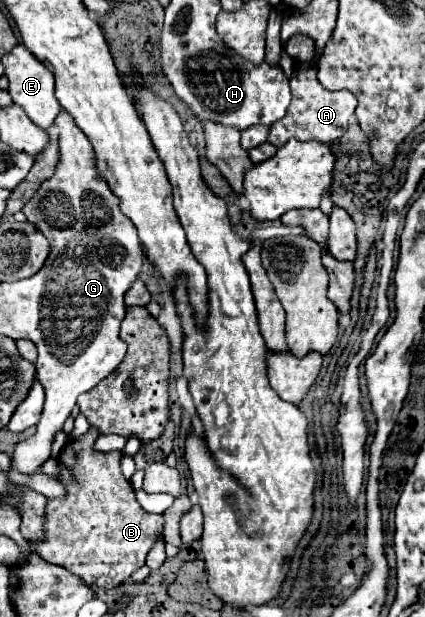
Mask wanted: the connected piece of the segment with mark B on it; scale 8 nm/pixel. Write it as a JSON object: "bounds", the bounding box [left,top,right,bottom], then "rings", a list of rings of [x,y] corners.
{"bounds":[27,427,163,589],"rings":[[[89,427],[87,433],[73,439],[69,445],[65,445],[65,449],[59,455],[59,463],[57,463],[59,469],[65,473],[59,473],[57,481],[67,489],[67,495],[59,499],[47,499],[45,513],[43,513],[45,535],[41,541],[27,541],[27,545],[31,551],[39,553],[45,561],[69,569],[71,573],[83,577],[89,585],[111,589],[111,587],[125,583],[129,575],[139,565],[145,563],[147,551],[151,549],[155,537],[163,531],[163,517],[141,509],[141,505],[135,499],[135,491],[131,483],[121,473],[121,467],[119,467],[121,453],[119,451],[109,451],[109,453],[95,451],[95,441],[99,437],[101,433]]]}

